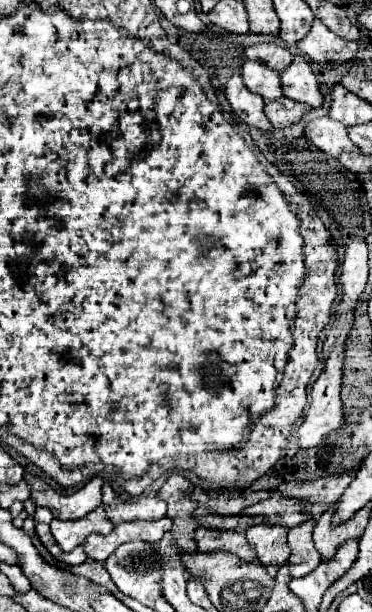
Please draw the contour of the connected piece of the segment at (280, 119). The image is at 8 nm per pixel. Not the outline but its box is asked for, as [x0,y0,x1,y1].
[265,96,309,130]

